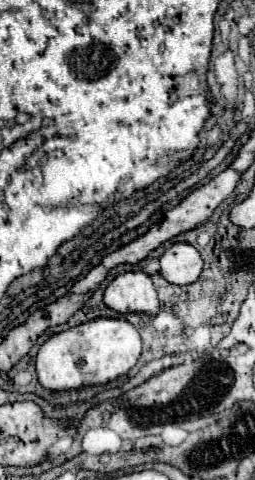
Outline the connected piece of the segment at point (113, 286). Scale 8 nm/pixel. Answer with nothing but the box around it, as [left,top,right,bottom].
[105,271,159,317]

